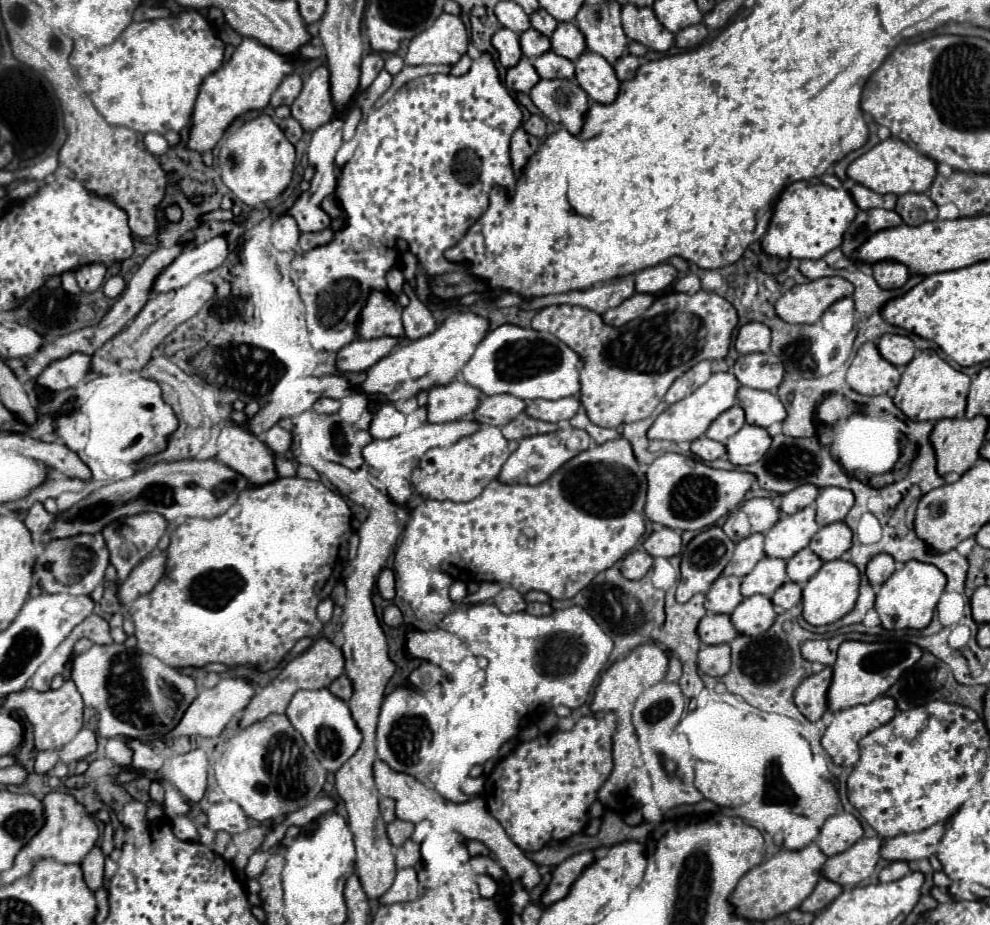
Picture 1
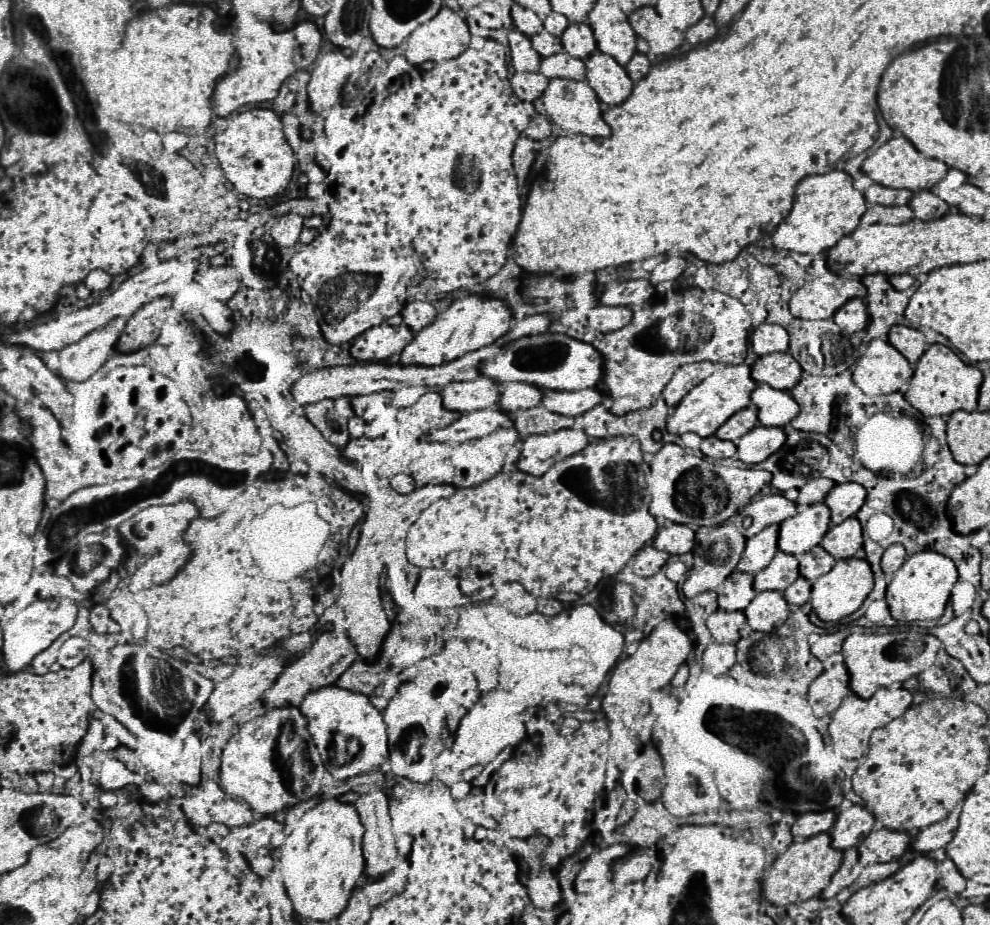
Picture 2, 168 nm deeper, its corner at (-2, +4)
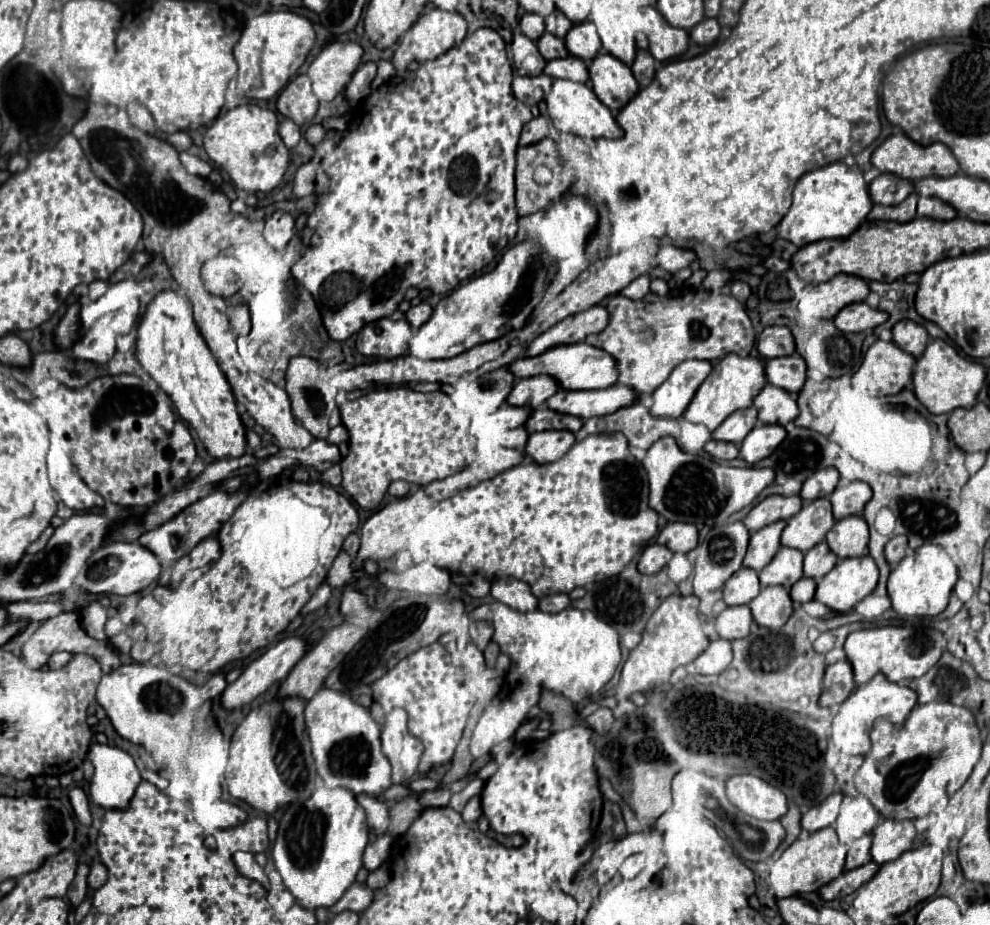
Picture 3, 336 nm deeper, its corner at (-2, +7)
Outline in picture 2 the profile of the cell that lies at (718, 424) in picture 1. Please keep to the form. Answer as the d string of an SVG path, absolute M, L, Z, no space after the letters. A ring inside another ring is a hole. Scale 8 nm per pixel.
M746 407L738 413L734 413L714 435L718 439L728 439L728 441L736 441L738 437L742 437L744 433L748 433L752 427L756 425L756 413L752 407Z

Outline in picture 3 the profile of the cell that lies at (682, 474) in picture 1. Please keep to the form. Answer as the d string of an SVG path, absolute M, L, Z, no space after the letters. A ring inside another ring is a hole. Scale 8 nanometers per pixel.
M664 436L650 446L642 466L650 484L650 508L670 522L690 522L696 526L720 526L734 512L750 506L758 494L774 482L770 468L730 468L716 464L706 456L692 456L676 444L672 436Z

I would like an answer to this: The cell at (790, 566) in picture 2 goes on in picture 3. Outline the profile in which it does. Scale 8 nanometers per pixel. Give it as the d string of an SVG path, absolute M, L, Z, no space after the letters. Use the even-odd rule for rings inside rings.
M780 548L772 562L760 570L760 584L766 586L786 586L790 588L794 582L802 578L802 558L804 554L794 548Z

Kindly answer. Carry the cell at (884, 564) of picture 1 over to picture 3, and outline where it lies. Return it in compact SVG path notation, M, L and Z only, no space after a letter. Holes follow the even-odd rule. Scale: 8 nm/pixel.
M894 536L894 538L890 538L890 542L886 544L884 554L886 554L886 560L888 560L888 564L890 564L892 568L904 558L904 554L906 554L906 546L908 546L906 536Z

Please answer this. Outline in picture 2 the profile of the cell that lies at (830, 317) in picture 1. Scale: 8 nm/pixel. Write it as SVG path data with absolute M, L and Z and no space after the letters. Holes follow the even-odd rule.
M854 297L854 299L846 301L846 305L842 305L842 307L836 309L834 323L844 333L854 333L854 331L866 327L866 323L868 323L866 301L860 299L860 297Z

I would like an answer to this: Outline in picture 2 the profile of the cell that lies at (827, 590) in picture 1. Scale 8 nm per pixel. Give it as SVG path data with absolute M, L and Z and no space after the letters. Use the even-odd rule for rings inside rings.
M850 557L850 559L836 559L834 567L812 581L812 593L810 593L810 605L818 619L822 621L840 621L848 615L852 615L864 597L872 591L872 571L866 559Z

